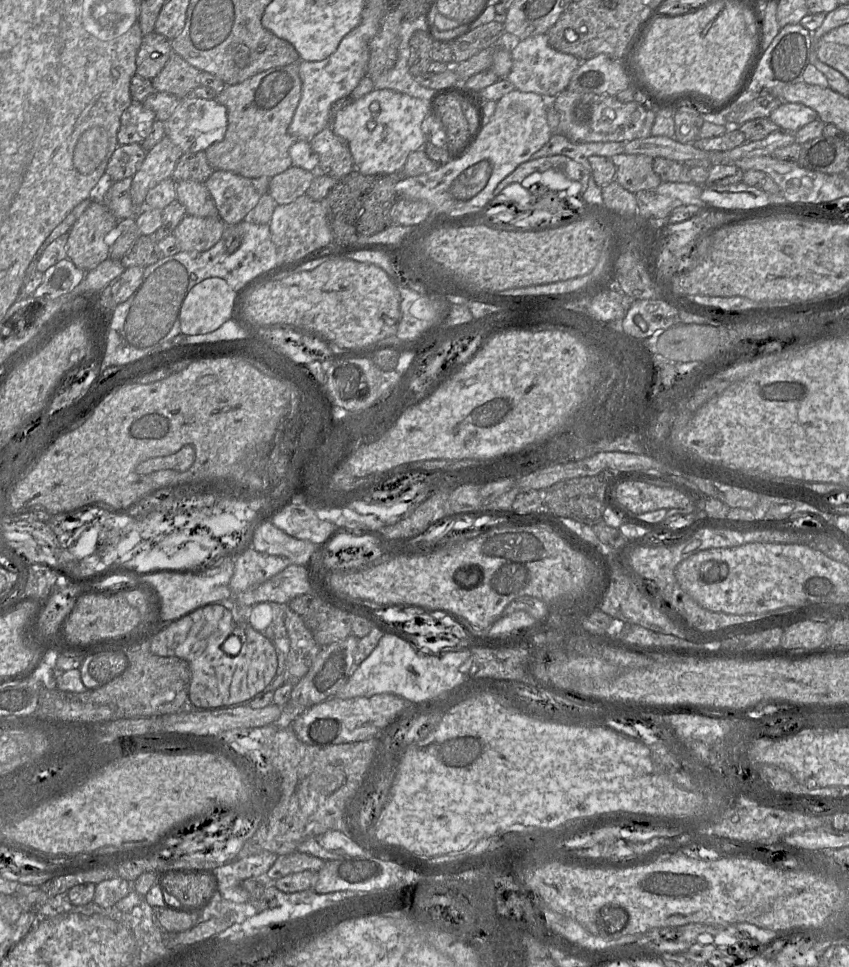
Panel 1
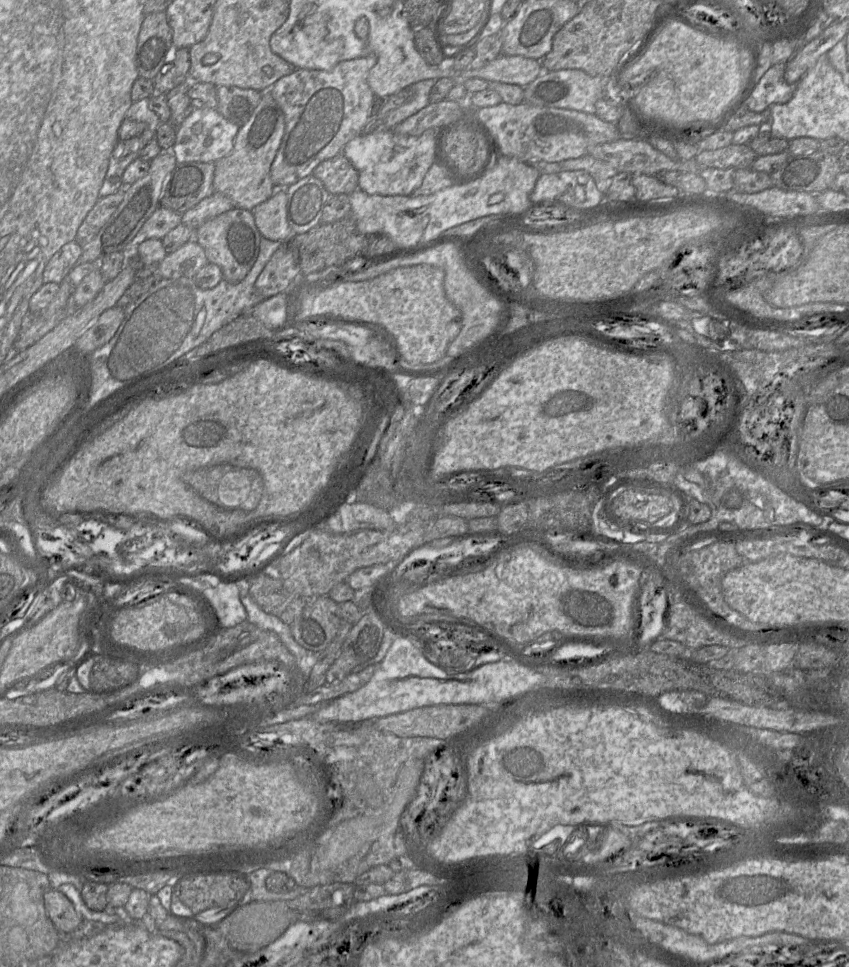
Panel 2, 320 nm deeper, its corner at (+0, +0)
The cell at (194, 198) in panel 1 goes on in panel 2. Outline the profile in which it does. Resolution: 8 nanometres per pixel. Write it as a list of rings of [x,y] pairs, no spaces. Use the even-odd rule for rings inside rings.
[[[238,207],[207,220],[194,232],[194,239],[203,248],[208,262],[219,266],[223,279],[230,283],[242,281],[253,267],[260,251],[260,238],[252,211]]]

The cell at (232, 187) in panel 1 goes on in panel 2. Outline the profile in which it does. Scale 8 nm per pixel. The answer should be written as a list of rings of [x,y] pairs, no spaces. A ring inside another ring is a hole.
[[[213,192],[193,208],[182,214],[181,223],[196,230],[207,220],[214,218],[235,207],[231,199],[218,192]]]

